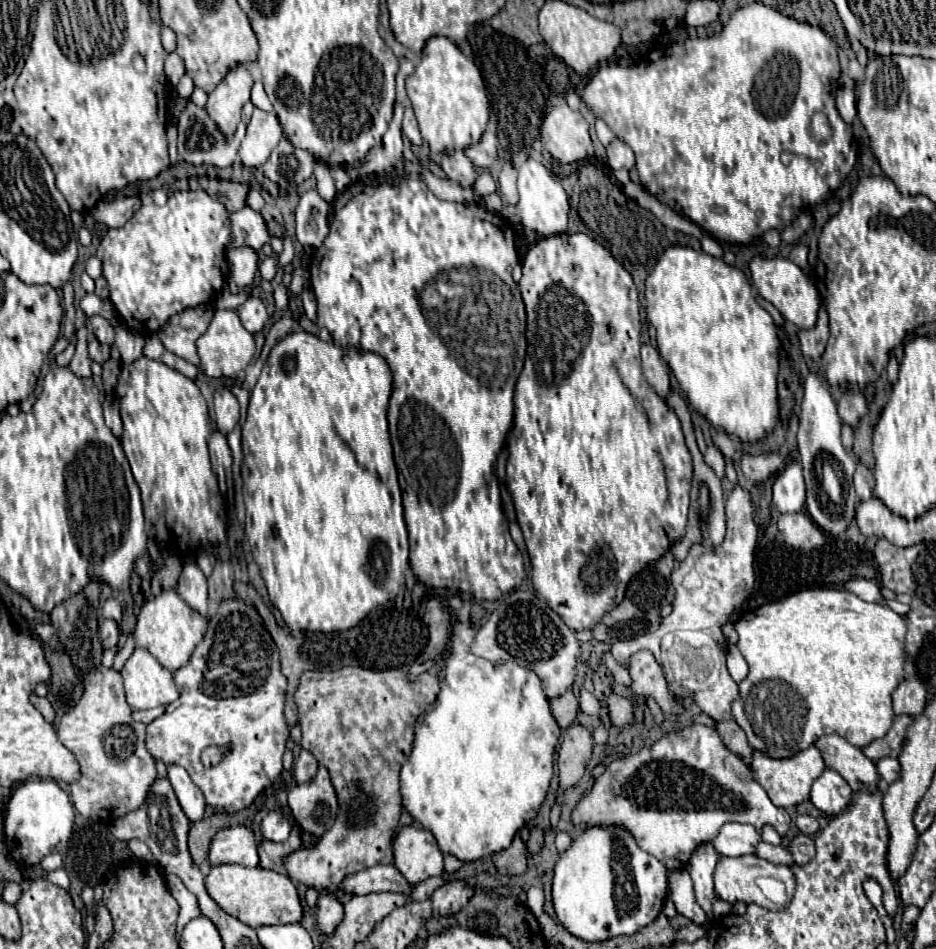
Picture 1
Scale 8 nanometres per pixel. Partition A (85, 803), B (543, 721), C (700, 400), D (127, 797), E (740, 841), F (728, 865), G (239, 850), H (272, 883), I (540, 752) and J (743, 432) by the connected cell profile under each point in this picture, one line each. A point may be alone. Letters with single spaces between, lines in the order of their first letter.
A D
B I
C J
E
F
G
H

